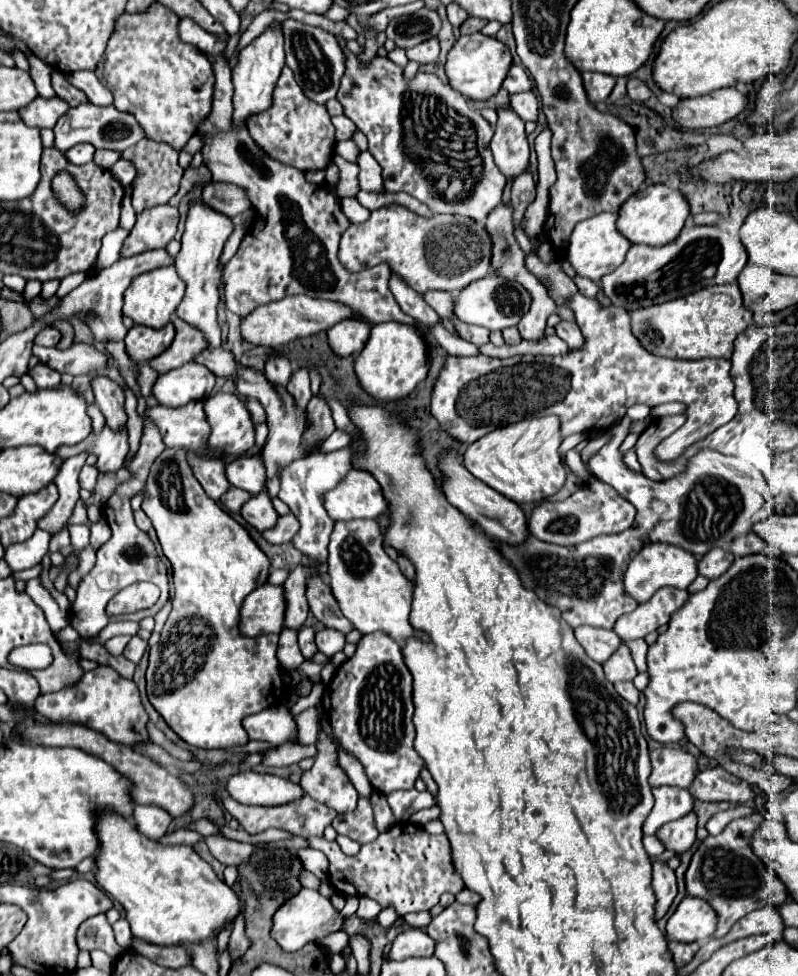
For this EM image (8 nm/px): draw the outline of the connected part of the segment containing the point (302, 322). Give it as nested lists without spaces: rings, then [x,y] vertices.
[[[289,296],[283,298],[279,302],[267,304],[257,308],[253,314],[249,314],[247,318],[243,318],[241,322],[241,334],[245,340],[259,344],[259,346],[283,346],[295,338],[303,338],[303,336],[311,336],[311,334],[319,334],[323,330],[329,330],[331,326],[335,326],[341,320],[349,320],[349,318],[357,318],[367,322],[369,326],[373,326],[373,322],[369,318],[365,318],[359,312],[353,312],[349,306],[341,306],[341,302],[331,302],[331,300],[319,300],[319,298],[309,298],[309,296]]]

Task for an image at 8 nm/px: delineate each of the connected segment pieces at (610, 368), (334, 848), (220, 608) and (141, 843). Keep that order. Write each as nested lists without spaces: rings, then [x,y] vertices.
[[[581,294],[573,296],[573,302],[571,302],[569,308],[575,312],[577,326],[579,326],[581,332],[585,334],[585,346],[583,346],[581,350],[573,350],[573,352],[569,352],[569,354],[565,354],[565,356],[513,356],[513,358],[505,358],[505,360],[501,360],[501,358],[489,358],[489,356],[483,356],[483,354],[473,356],[473,358],[453,358],[453,356],[449,356],[447,362],[445,362],[445,366],[443,366],[443,370],[441,370],[441,374],[439,374],[439,378],[437,378],[437,382],[435,382],[435,386],[433,386],[433,400],[431,400],[431,414],[439,420],[441,428],[443,428],[447,434],[451,434],[453,438],[457,438],[459,442],[473,444],[477,438],[481,438],[481,436],[485,436],[485,434],[497,430],[497,428],[503,428],[503,426],[507,426],[507,424],[515,424],[515,422],[521,422],[521,420],[527,420],[527,418],[537,418],[537,416],[549,416],[549,414],[553,414],[553,416],[557,416],[557,418],[561,420],[561,436],[567,438],[567,436],[571,436],[571,434],[593,434],[593,432],[609,430],[613,424],[617,424],[617,422],[625,416],[625,412],[627,412],[629,406],[639,404],[639,402],[643,402],[643,404],[647,404],[647,406],[651,406],[651,408],[653,408],[653,406],[659,406],[659,404],[663,404],[663,402],[683,402],[683,404],[687,404],[687,422],[685,422],[685,428],[679,428],[675,434],[671,434],[671,436],[661,444],[661,448],[657,448],[657,458],[661,458],[661,460],[673,460],[673,458],[677,458],[679,454],[683,454],[683,450],[685,450],[689,444],[693,444],[693,442],[705,438],[705,436],[711,434],[715,428],[719,428],[719,426],[727,424],[729,420],[733,420],[733,416],[737,414],[737,400],[735,400],[735,396],[733,396],[733,388],[735,388],[735,386],[733,386],[733,380],[731,380],[731,374],[729,374],[729,370],[731,370],[731,362],[729,362],[729,360],[725,360],[725,358],[717,358],[717,360],[715,360],[715,358],[703,358],[703,360],[671,360],[671,358],[661,358],[661,356],[649,354],[649,352],[637,342],[637,338],[631,334],[627,310],[621,310],[621,308],[617,308],[617,306],[607,306],[607,308],[605,308],[605,306],[601,306],[599,302],[595,302],[595,300],[591,300],[591,298],[585,298],[585,296],[581,296]]]
[[[413,822],[393,824],[387,832],[379,834],[377,840],[373,840],[369,844],[363,844],[359,854],[355,854],[355,856],[345,856],[337,842],[327,842],[325,838],[309,838],[309,844],[311,844],[311,848],[327,854],[327,858],[331,862],[329,864],[329,882],[341,894],[345,894],[345,896],[369,896],[369,898],[377,900],[381,906],[391,904],[391,906],[395,906],[399,916],[403,916],[407,912],[431,910],[439,902],[439,896],[443,892],[459,894],[465,888],[461,878],[457,878],[457,874],[453,874],[447,836],[445,834],[429,834],[423,826],[417,826]]]
[[[167,448],[151,466],[143,510],[151,518],[163,554],[171,562],[175,586],[173,610],[161,630],[161,642],[149,650],[147,696],[165,722],[195,748],[223,750],[227,746],[247,744],[249,736],[241,724],[243,718],[281,702],[283,690],[287,688],[283,668],[277,660],[279,634],[249,638],[239,632],[239,610],[243,600],[257,586],[267,582],[271,562],[249,532],[205,494],[185,460],[185,450],[181,448]]]
[[[101,814],[97,820],[97,834],[101,838],[101,850],[97,854],[97,882],[125,908],[131,932],[135,938],[141,938],[157,946],[195,946],[207,940],[211,934],[221,934],[227,926],[233,926],[235,918],[241,912],[241,900],[237,892],[227,886],[213,872],[191,846],[161,846],[141,834],[137,834],[133,822],[117,818],[117,814]]]

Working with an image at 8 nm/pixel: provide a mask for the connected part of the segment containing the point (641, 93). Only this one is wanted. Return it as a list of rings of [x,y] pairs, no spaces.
[[[631,78],[631,80],[627,82],[627,94],[629,94],[629,98],[635,100],[635,102],[645,102],[645,100],[651,98],[653,92],[649,90],[649,86],[647,86],[643,80]]]

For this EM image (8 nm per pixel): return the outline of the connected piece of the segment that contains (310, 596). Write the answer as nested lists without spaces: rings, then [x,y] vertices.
[[[309,578],[307,582],[307,600],[309,600],[309,608],[315,614],[315,618],[333,630],[339,630],[343,634],[349,634],[353,630],[353,624],[347,622],[347,618],[341,614],[337,600],[329,588],[329,584],[325,584],[321,578]]]

